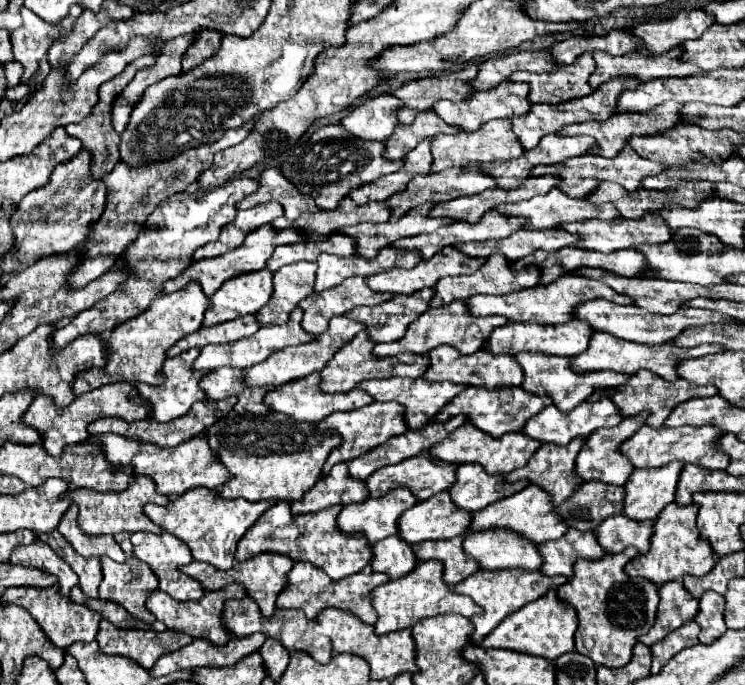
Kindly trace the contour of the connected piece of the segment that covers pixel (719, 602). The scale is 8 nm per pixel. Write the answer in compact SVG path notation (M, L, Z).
M705 592L699 602L699 612L695 616L695 622L701 626L699 640L701 644L711 644L717 638L721 638L727 630L723 620L725 610L725 598L715 592Z

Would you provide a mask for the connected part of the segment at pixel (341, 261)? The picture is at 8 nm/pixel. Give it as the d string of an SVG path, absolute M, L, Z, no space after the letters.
M321 254L317 258L319 270L315 280L315 292L339 286L347 276L353 276L353 260L351 258L335 258L331 254Z

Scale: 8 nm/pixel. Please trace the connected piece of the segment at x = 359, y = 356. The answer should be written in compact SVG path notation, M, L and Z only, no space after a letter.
M359 332L349 344L345 344L333 360L321 370L321 390L325 392L347 392L353 390L359 382L371 380L371 378L391 378L391 376L409 376L409 378L421 378L423 370L427 370L427 354L397 354L395 358L375 358L373 356L371 338L367 338L367 332Z

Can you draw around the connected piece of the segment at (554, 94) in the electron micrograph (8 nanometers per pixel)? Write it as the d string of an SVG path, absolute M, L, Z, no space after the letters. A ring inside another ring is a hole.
M583 54L571 66L559 66L549 74L523 74L523 80L531 84L531 102L537 104L561 104L593 92L589 76L595 72L593 54Z

